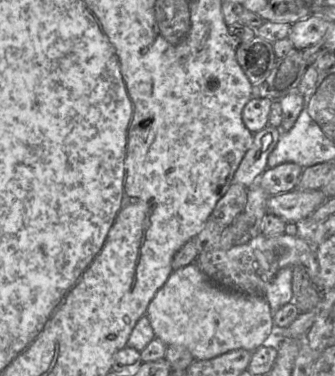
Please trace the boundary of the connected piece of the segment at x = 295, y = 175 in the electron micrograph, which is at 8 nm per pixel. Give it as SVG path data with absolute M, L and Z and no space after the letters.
M282 163L273 168L267 168L259 177L259 184L269 196L286 193L297 188L303 172L296 163Z

